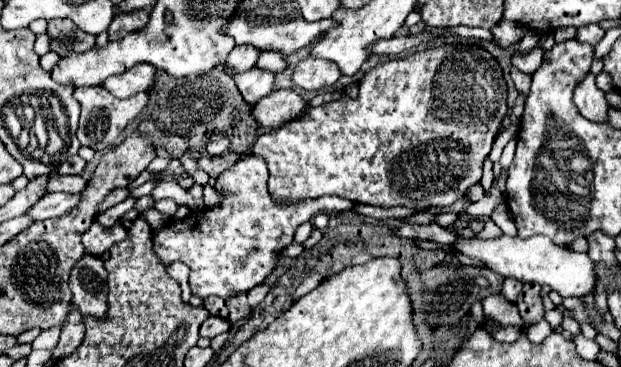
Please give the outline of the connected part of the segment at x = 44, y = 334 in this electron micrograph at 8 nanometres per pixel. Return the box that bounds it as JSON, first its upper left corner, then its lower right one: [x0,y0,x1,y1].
[32,326,60,350]

